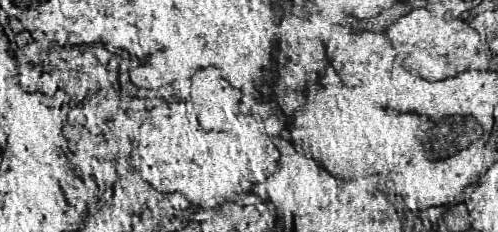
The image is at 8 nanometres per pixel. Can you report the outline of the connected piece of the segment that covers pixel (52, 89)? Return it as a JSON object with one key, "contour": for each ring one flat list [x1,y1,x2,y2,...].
{"contour":[[43,73,41,75,41,87,39,87,39,91,45,93,45,95,55,95,57,89,59,89,57,87,57,79,51,73]]}

